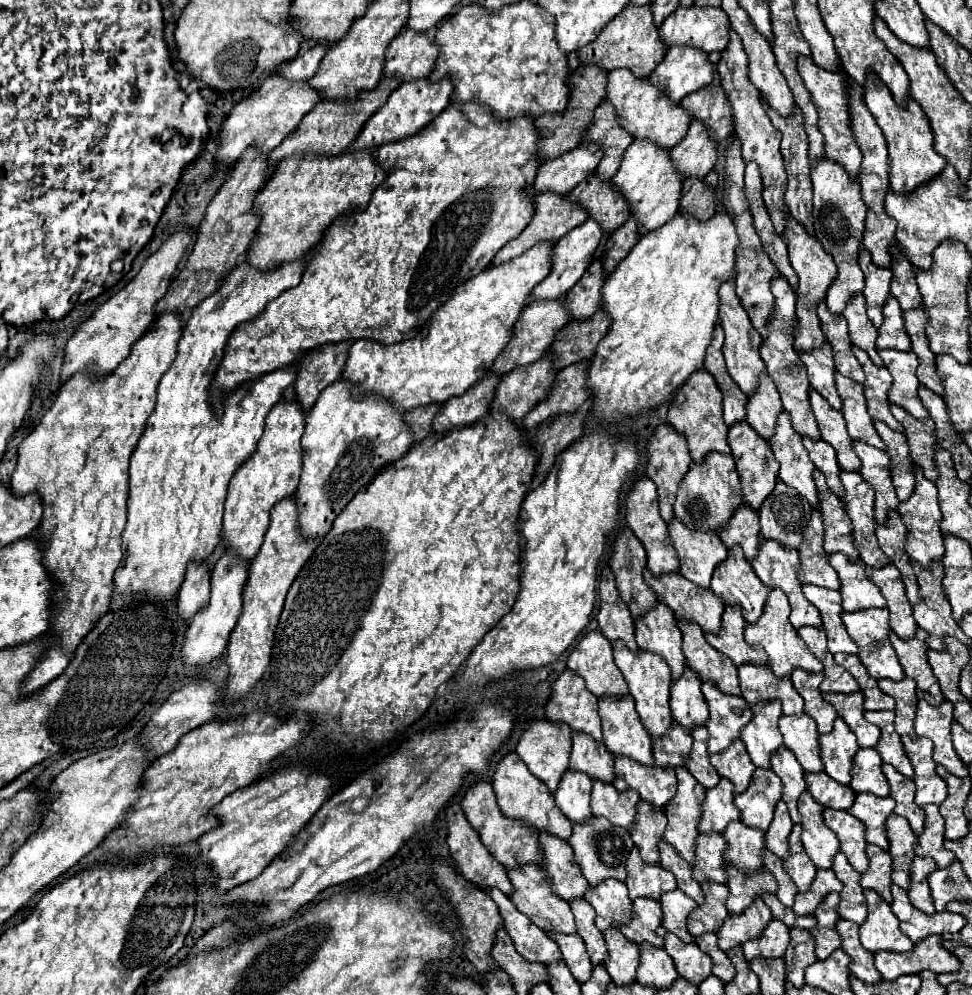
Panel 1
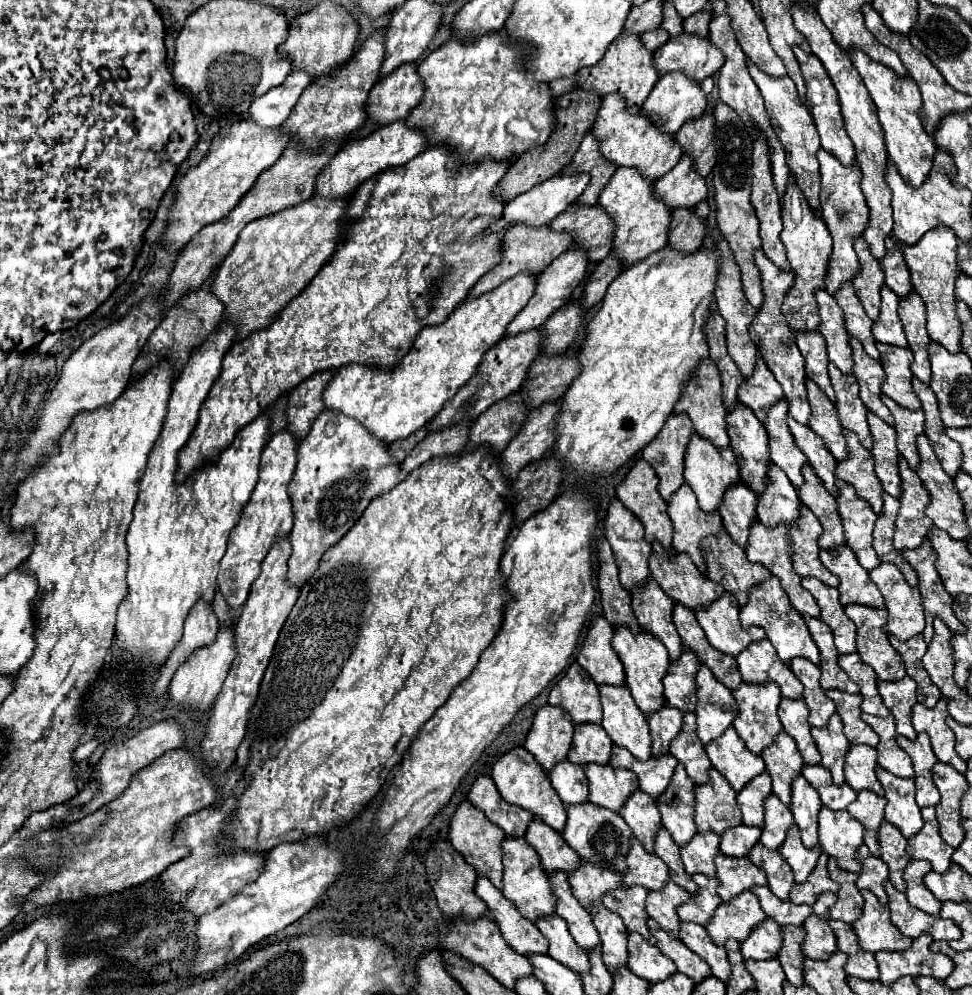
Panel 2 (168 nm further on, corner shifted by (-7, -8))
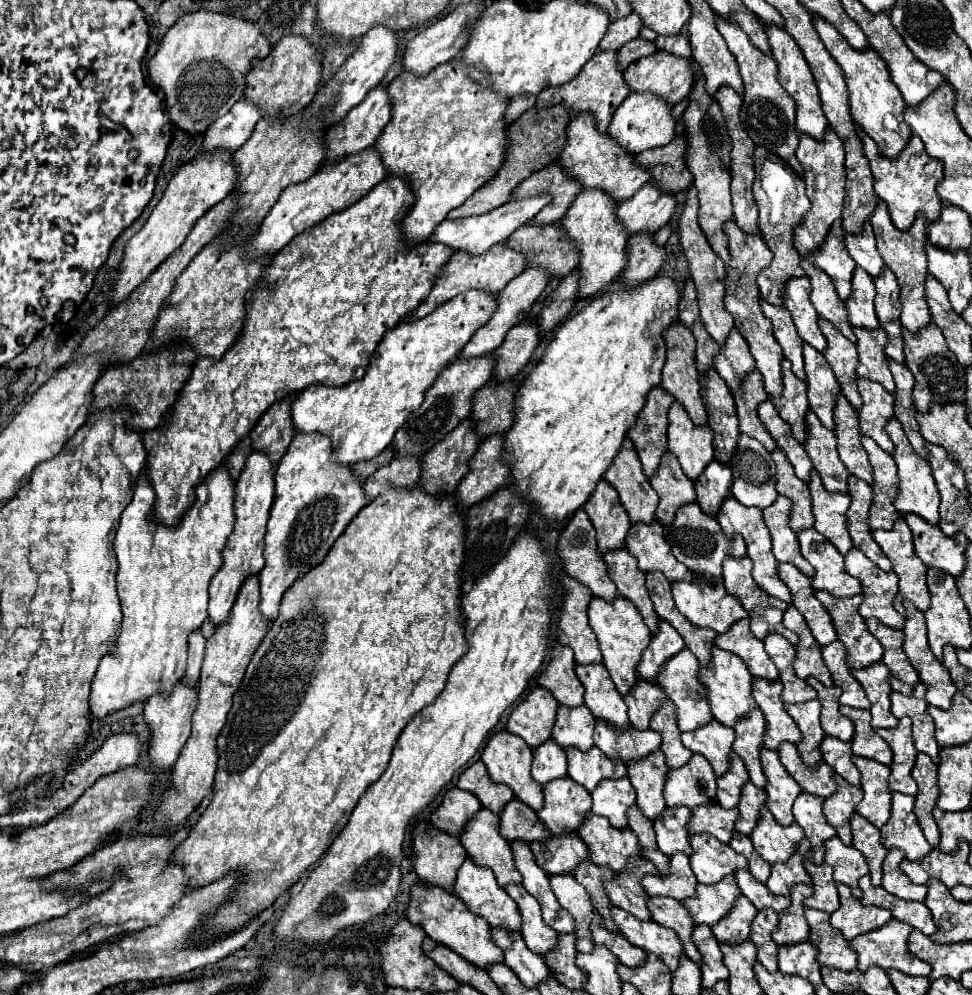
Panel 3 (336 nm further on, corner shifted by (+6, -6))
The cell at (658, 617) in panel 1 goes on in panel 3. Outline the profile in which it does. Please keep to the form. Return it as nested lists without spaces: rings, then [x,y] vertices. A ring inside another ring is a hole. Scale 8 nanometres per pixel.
[[[619,548],[613,552],[603,554],[607,566],[609,566],[609,576],[615,582],[619,594],[635,604],[639,614],[643,616],[645,624],[649,626],[651,632],[657,630],[657,614],[653,610],[647,586],[645,586],[645,572],[639,570],[637,560],[629,554],[627,548]]]

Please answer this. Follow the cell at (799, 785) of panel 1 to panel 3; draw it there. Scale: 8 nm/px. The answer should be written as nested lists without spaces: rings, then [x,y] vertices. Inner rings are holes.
[[[753,708],[749,712],[749,718],[741,718],[741,722],[733,726],[733,730],[735,730],[733,752],[745,762],[751,782],[763,788],[765,776],[761,770],[761,762],[759,762],[759,748],[763,746],[763,730],[765,730],[763,712],[759,708]]]

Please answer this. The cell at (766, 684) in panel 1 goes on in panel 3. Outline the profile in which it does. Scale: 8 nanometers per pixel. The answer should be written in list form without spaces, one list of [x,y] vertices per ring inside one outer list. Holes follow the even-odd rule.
[[[749,618],[735,622],[725,634],[719,634],[715,638],[715,644],[721,650],[737,654],[747,664],[747,668],[753,676],[767,678],[767,680],[779,678],[779,670],[773,666],[773,660],[763,650],[763,642],[753,638],[753,634],[749,630]]]

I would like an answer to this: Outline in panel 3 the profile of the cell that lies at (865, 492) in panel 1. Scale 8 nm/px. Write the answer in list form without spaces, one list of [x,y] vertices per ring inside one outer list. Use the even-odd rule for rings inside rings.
[[[815,470],[809,472],[809,492],[811,492],[811,506],[813,506],[813,528],[823,534],[841,554],[847,554],[853,548],[853,542],[847,532],[847,518],[845,510],[849,510],[851,498],[849,494],[829,492],[823,488],[821,478]]]

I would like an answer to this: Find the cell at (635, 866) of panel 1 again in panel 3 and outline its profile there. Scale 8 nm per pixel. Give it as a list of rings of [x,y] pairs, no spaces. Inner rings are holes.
[[[587,814],[577,834],[587,844],[591,860],[599,866],[609,866],[613,872],[623,872],[629,856],[639,854],[633,830],[617,830],[607,818],[601,818],[597,814]]]

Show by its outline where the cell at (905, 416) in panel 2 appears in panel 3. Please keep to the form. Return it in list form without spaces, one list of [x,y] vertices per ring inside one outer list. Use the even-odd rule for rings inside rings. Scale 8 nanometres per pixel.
[[[857,378],[859,394],[863,398],[861,408],[857,408],[859,428],[865,436],[871,436],[883,450],[893,454],[893,442],[885,432],[885,422],[893,416],[893,394],[889,394],[881,384]]]

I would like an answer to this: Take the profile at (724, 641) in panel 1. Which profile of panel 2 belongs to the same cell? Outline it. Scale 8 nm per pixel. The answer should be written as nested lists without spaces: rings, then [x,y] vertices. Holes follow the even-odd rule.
[[[726,592],[714,604],[708,604],[704,610],[696,612],[698,624],[702,626],[708,642],[730,656],[738,656],[738,652],[746,650],[748,644],[766,638],[762,628],[742,630],[740,626],[740,606],[734,594]]]

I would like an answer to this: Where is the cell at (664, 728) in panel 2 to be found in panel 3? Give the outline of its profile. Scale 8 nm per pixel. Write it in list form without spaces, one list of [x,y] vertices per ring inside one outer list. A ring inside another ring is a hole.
[[[639,678],[637,686],[633,686],[633,694],[625,696],[625,704],[629,706],[631,724],[639,730],[647,730],[653,712],[659,710],[663,700],[665,700],[665,692],[661,692],[657,684],[645,682],[643,678]]]

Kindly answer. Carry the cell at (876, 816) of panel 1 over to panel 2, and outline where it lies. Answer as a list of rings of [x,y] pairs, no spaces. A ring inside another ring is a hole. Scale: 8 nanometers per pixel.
[[[860,792],[858,800],[848,808],[848,812],[864,826],[864,844],[870,848],[870,852],[876,858],[880,856],[878,828],[884,822],[884,806],[886,806],[886,798],[880,798],[874,792]]]

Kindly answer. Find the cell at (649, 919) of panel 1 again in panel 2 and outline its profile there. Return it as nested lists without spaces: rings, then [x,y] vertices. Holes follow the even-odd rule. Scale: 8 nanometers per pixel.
[[[642,886],[622,888],[622,890],[608,892],[604,896],[604,906],[624,920],[628,932],[638,932],[650,944],[654,944],[654,936],[650,934],[650,928],[648,928],[650,916],[648,916],[646,906],[644,906],[646,896],[648,896],[648,890]]]

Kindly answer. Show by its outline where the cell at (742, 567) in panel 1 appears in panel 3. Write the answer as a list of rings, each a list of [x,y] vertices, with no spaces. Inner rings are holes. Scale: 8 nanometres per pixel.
[[[689,502],[681,506],[681,510],[677,510],[675,520],[667,528],[667,542],[671,544],[671,552],[675,554],[679,562],[683,562],[693,572],[701,572],[711,582],[721,578],[721,564],[725,556],[731,554],[731,556],[741,558],[747,554],[743,538],[739,534],[733,538],[727,538],[719,522],[715,518],[709,518],[709,514],[705,514],[697,502]]]

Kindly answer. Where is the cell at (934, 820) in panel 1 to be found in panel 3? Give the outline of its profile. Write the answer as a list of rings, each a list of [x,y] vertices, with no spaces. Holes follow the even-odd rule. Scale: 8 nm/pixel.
[[[893,792],[891,796],[891,818],[881,828],[881,844],[885,848],[901,848],[909,860],[925,858],[931,852],[931,846],[921,834],[919,822],[913,814],[915,796],[901,792]]]

